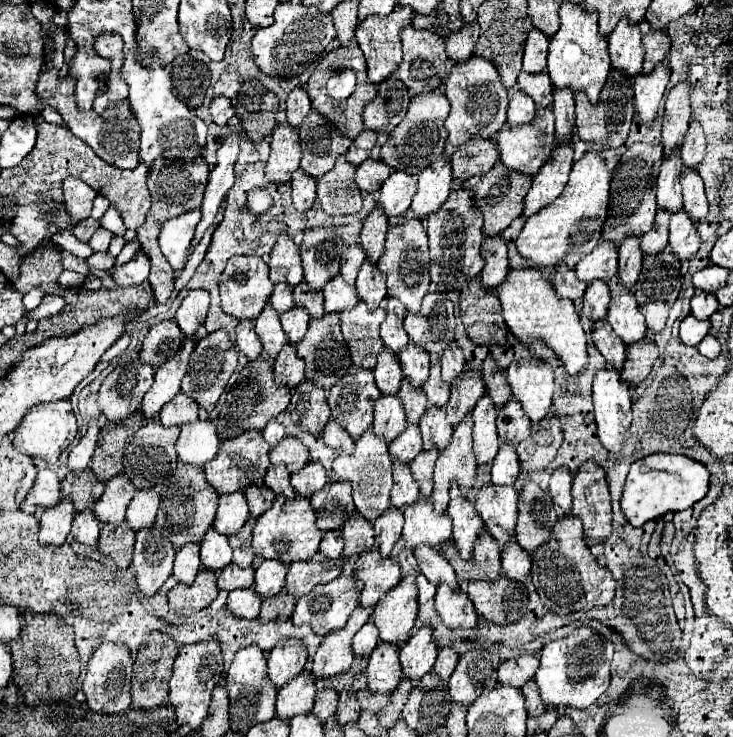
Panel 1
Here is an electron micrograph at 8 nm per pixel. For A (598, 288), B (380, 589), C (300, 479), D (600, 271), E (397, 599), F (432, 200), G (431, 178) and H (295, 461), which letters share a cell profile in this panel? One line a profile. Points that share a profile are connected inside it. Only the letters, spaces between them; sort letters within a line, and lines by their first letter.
A
B
C
D
E
F G
H

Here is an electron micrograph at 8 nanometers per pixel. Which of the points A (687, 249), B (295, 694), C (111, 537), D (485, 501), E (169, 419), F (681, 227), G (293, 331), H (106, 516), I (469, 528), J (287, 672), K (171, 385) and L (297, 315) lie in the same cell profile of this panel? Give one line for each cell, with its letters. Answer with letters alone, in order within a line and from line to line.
A F
B
C
D
E
G L
H
I
J
K

